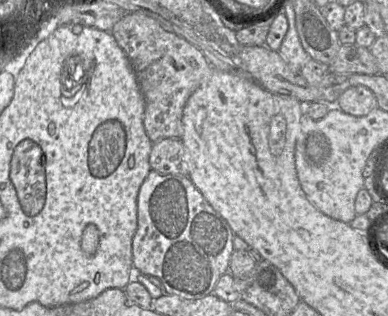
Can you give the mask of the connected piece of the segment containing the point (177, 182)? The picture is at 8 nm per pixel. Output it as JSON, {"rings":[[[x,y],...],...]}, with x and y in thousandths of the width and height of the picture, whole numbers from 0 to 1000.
{"rings":[[[384,544],[366,579],[353,630],[356,715],[343,750],[343,842],[369,870],[407,880],[433,934],[503,949],[549,930],[562,883],[588,861],[603,794],[603,737],[482,557]]]}

